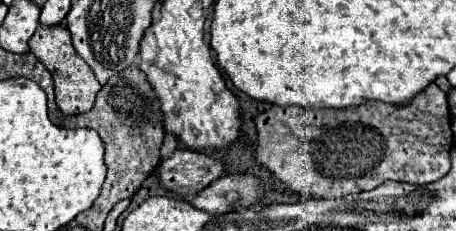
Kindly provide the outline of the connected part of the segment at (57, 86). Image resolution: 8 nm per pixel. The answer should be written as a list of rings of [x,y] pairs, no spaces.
[[[62,24],[60,26],[38,26],[38,30],[34,32],[34,36],[30,38],[28,44],[30,44],[30,52],[52,74],[56,104],[58,104],[60,112],[66,116],[74,116],[74,114],[82,114],[82,112],[92,110],[96,94],[100,90],[100,84],[94,78],[94,74],[90,74],[90,68],[86,66],[86,62],[76,54],[76,50],[70,42],[70,32],[66,30],[66,26],[62,26]]]

